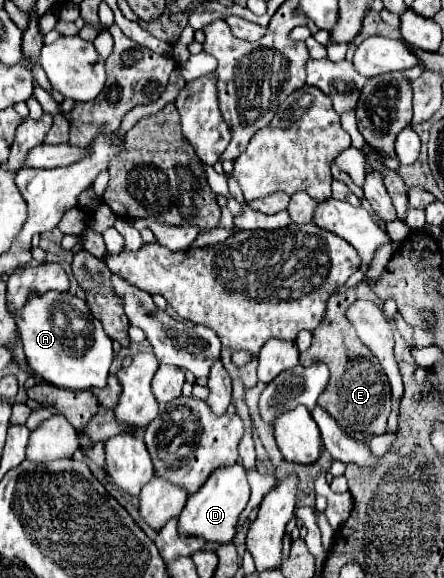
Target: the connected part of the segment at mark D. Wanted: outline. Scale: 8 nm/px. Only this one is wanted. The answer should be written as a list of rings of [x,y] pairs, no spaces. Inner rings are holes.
[[[242,464],[218,468],[210,474],[206,484],[188,498],[182,514],[180,514],[180,534],[184,536],[202,536],[208,542],[232,542],[236,534],[236,522],[240,512],[246,508],[250,500],[250,484],[246,480],[246,468]]]

